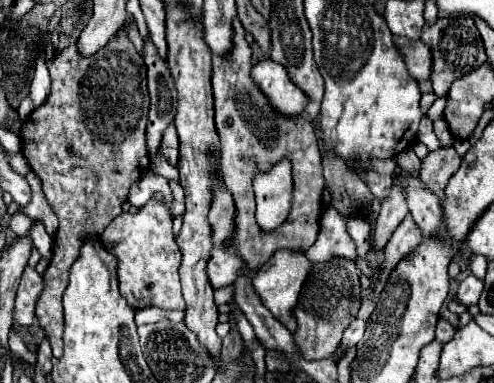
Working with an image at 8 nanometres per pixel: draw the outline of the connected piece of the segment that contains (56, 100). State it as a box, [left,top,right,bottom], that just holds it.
[21,29,149,359]

